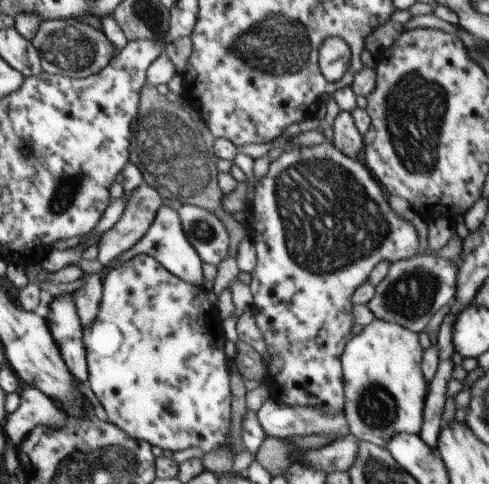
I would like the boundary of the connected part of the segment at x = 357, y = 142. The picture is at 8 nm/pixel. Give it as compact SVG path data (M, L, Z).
M340 111L332 127L334 137L332 144L340 148L346 156L361 159L365 144L351 111Z

